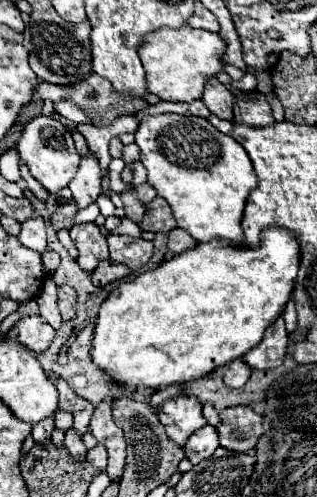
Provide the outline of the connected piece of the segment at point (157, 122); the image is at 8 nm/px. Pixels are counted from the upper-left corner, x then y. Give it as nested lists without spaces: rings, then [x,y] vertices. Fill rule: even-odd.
[[[174,113],[144,117],[134,137],[140,147],[140,161],[148,171],[146,183],[168,201],[178,227],[198,243],[220,239],[242,247],[240,221],[246,199],[256,189],[256,175],[244,147],[220,133],[208,119]]]

